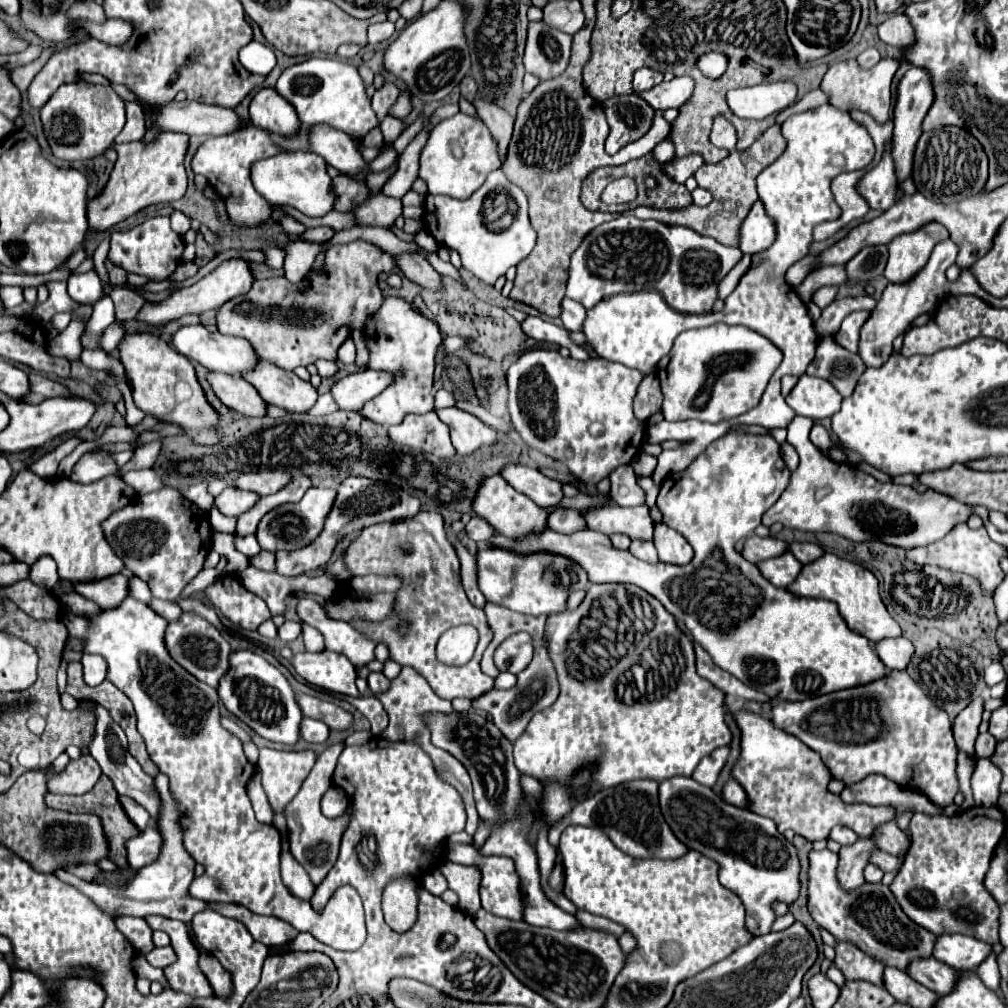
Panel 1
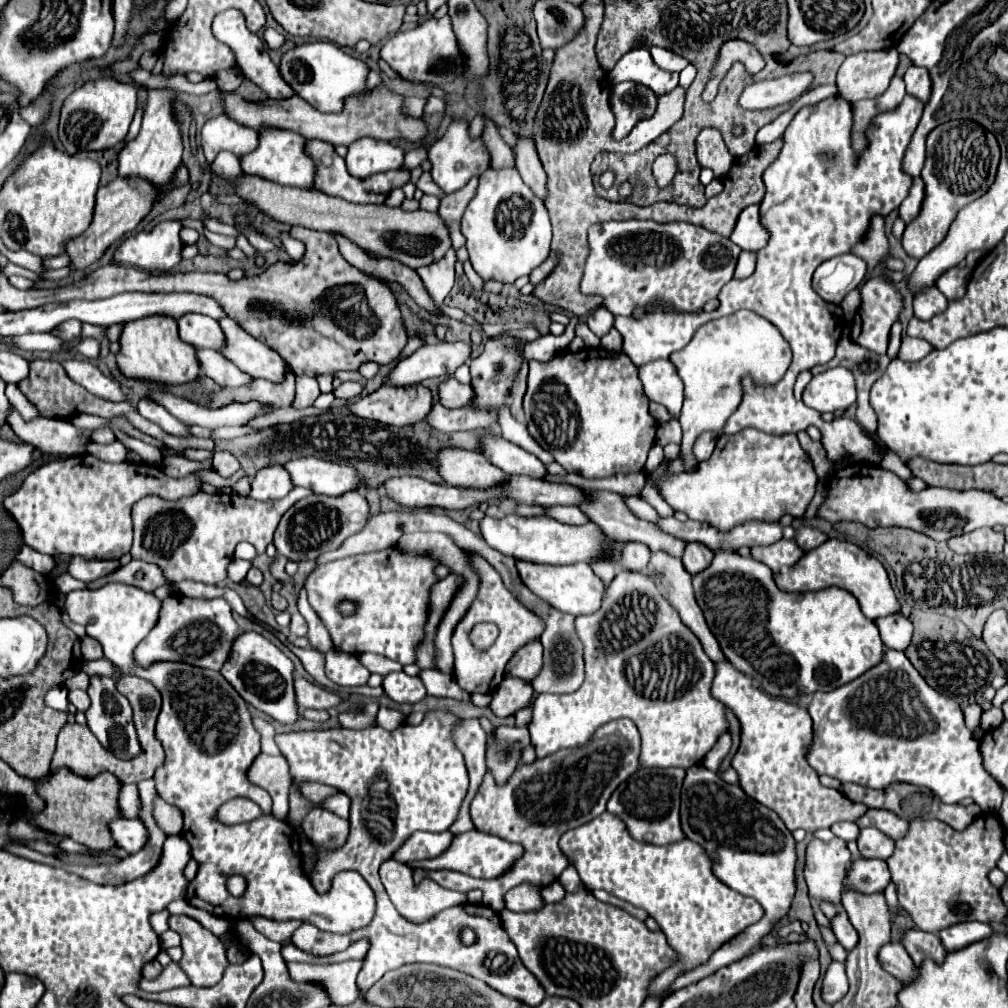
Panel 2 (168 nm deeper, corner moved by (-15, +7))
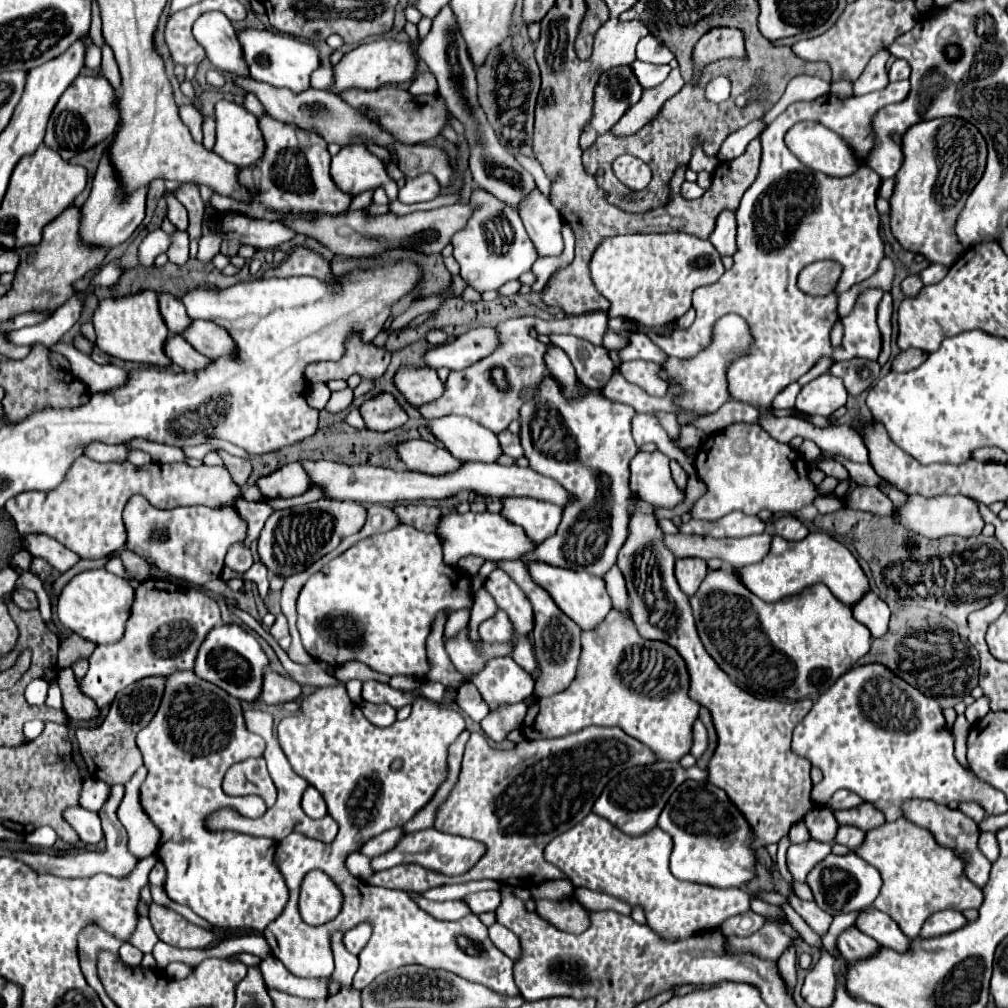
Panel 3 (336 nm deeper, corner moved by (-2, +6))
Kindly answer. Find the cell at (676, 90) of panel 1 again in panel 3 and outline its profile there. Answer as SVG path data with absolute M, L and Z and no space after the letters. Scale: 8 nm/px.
M633 61L631 67L643 89L653 89L653 87L661 85L671 71L669 65L651 65L651 63L643 63L643 61Z

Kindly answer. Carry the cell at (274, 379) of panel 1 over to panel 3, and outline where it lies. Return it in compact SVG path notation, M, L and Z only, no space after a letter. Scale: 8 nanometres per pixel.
M203 319L191 321L191 325L181 333L181 337L191 343L193 349L197 349L205 357L221 357L235 353L235 343L231 341L229 333L225 329L219 329L219 325Z

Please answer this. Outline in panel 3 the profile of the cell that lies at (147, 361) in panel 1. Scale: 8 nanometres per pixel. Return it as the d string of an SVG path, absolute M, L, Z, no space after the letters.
M139 291L121 299L101 299L99 307L93 313L93 327L95 327L95 345L123 361L135 363L149 363L165 367L169 365L169 357L163 353L163 345L167 339L167 325L159 313L157 293L155 291Z

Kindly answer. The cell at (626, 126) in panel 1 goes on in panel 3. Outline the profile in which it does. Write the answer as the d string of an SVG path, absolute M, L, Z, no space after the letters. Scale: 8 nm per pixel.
M617 65L601 73L595 87L593 115L581 133L581 149L587 149L599 135L607 133L623 117L623 113L641 99L641 93L643 87L635 79L631 65Z

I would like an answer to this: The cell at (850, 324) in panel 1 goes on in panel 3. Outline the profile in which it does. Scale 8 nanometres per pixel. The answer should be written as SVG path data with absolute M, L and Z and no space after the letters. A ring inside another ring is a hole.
M895 81L895 83L889 83L885 89L867 93L863 97L853 95L847 99L839 99L833 93L827 93L827 95L817 97L813 101L801 101L801 103L789 105L785 109L785 113L781 113L759 135L761 149L763 149L761 169L759 169L755 183L747 189L747 193L741 199L739 209L737 209L737 253L733 255L733 267L723 273L719 283L699 287L693 293L693 309L697 311L697 317L689 329L673 331L663 341L659 341L659 335L649 333L653 343L659 345L669 357L691 359L697 353L701 353L703 349L707 349L707 345L711 343L711 337L713 337L713 325L719 317L723 317L727 313L741 315L749 325L751 345L749 345L745 355L737 357L727 367L727 383L729 383L731 397L741 401L741 403L749 403L749 405L757 407L763 415L759 425L767 433L771 433L773 439L777 439L781 443L789 443L793 437L801 435L803 439L815 441L823 449L825 455L839 453L839 455L845 455L847 459L859 461L859 463L867 463L867 447L863 445L863 439L859 435L855 435L855 431L849 425L833 425L833 427L821 429L821 427L815 427L815 425L801 421L801 419L791 419L791 417L777 419L769 413L769 407L771 407L773 397L781 389L785 389L787 385L797 381L801 375L805 375L817 363L817 359L823 355L831 355L831 357L835 357L835 361L847 361L847 359L855 359L855 357L865 357L865 359L877 361L877 357L881 353L881 333L879 333L876 321L878 305L883 298L881 289L869 289L859 297L855 309L847 317L843 317L843 343L839 347L831 345L831 329L837 321L841 321L841 317L837 313L837 297L843 291L851 289L853 285L875 275L881 259L885 257L885 253L883 253L885 245L883 245L883 239L879 237L879 213L875 209L875 199L879 193L881 177L877 173L871 173L869 169L865 169L863 173L853 173L851 177L829 177L823 173L811 173L811 169L801 165L795 159L795 155L787 149L783 137L795 123L809 119L809 121L819 121L819 123L827 125L829 129L833 129L835 133L839 133L843 137L849 135L847 139L851 139L851 147L855 147L855 151L859 151L859 153L867 153L867 149L871 149L871 125L867 125L867 121L871 121L873 115L877 113L877 109L885 107L887 103L903 101L903 97L907 93L909 93L909 81ZM861 111L875 111L875 113L861 113ZM859 115L861 115L861 125L859 123L851 125L851 119L859 119ZM823 259L831 259L831 261L841 263L843 273L847 275L847 281L839 281L835 291L829 293L827 297L813 297L813 295L803 293L797 287L799 271L803 267L807 267L809 263L823 261Z

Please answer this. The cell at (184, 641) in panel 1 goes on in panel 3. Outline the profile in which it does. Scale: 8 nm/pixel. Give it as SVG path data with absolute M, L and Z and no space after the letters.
M161 579L141 581L135 587L135 601L131 605L123 637L117 643L97 645L91 655L91 667L79 681L79 689L103 711L121 689L139 679L193 669L199 645L219 623L219 605L207 593Z

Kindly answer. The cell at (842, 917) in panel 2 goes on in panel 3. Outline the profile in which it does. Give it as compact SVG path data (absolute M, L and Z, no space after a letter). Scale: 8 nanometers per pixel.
M791 893L787 899L789 899L789 905L805 919L805 923L807 923L817 935L825 935L825 933L827 933L833 917L831 917L829 913L825 913L823 909L819 909L819 907L815 905L815 901L803 901L803 899L799 899L795 893Z

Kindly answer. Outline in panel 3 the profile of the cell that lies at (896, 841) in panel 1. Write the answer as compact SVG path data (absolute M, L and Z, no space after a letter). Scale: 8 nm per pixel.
M867 803L853 807L853 809L835 811L835 819L839 821L839 825L855 825L861 831L875 829L885 823L883 813L877 813L877 809L871 809L871 805L867 805Z

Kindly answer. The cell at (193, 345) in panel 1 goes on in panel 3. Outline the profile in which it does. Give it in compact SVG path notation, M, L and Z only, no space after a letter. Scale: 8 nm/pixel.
M161 293L159 295L159 311L161 311L161 315L165 319L165 325L171 333L181 333L191 323L191 319L185 313L183 303L171 293Z

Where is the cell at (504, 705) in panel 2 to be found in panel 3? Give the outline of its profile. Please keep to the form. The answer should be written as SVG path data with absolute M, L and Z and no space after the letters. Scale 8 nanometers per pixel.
M507 705L507 709L499 709L499 713L489 713L483 721L481 727L487 737L493 741L503 741L509 731L519 729L523 723L523 717L527 713L527 705Z

